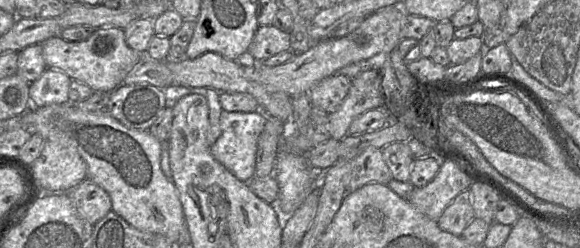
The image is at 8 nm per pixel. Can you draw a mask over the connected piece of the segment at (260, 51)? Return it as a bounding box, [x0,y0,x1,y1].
[247,25,290,61]

